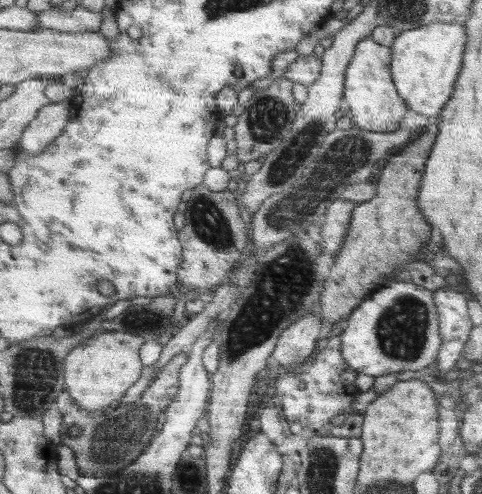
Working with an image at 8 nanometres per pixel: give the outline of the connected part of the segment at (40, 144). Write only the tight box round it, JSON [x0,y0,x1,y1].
[21,101,70,155]

